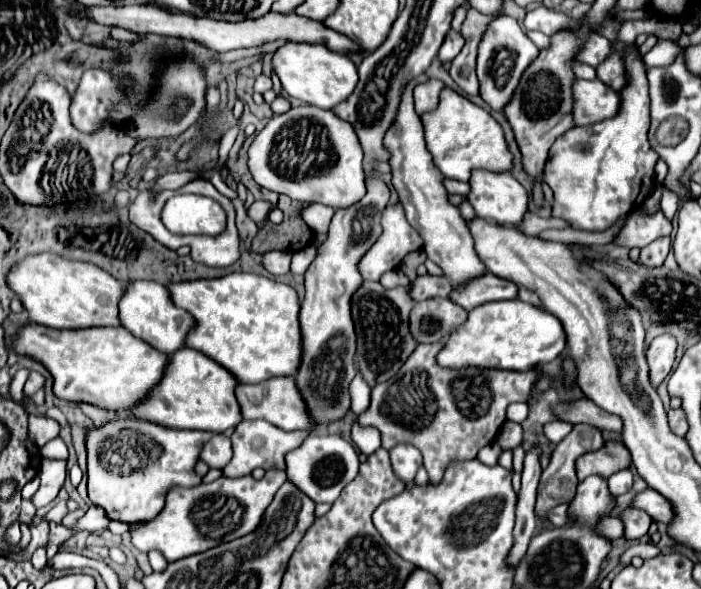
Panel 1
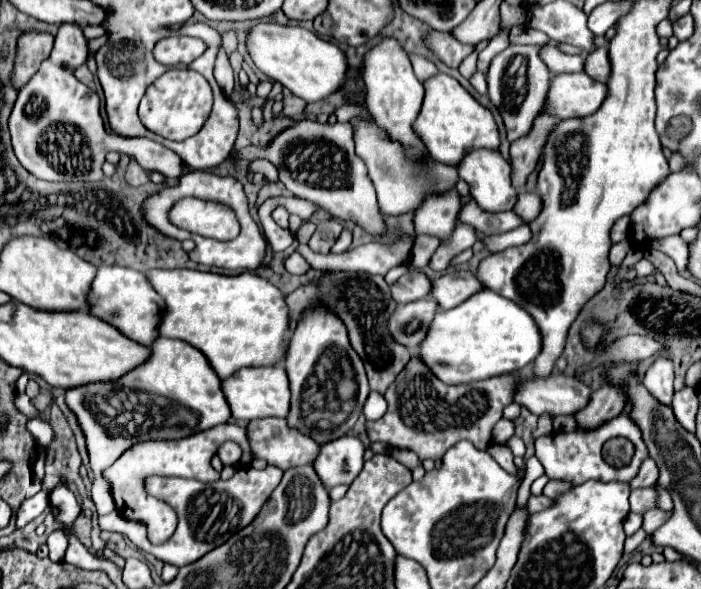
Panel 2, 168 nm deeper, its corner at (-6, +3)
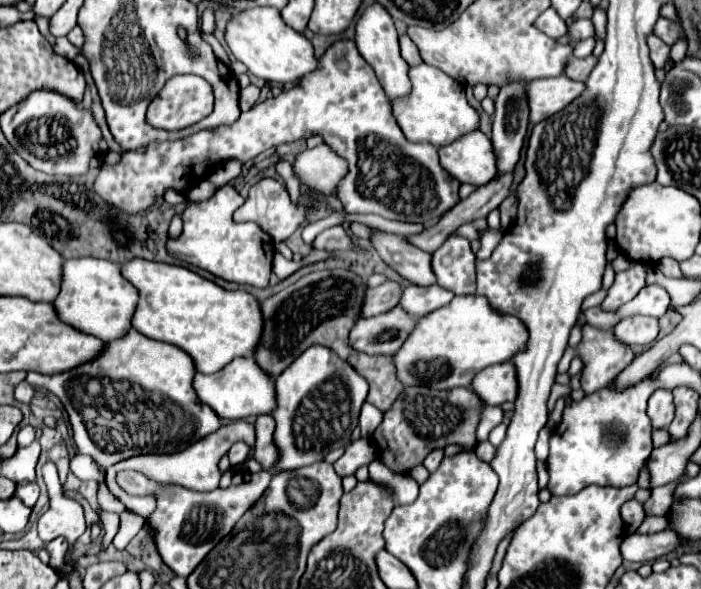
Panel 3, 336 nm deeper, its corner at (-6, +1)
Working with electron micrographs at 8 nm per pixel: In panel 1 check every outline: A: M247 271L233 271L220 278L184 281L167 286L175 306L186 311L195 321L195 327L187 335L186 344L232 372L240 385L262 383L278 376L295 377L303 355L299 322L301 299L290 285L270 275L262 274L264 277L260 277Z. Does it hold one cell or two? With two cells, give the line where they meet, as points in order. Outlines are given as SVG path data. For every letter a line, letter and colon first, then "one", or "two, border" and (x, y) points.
A: one

